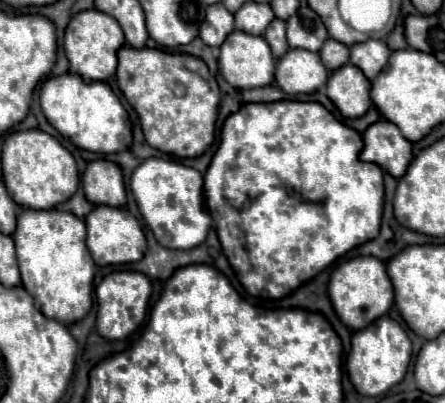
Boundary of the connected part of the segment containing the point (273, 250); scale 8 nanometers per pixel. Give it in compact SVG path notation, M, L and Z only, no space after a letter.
M276 101L276 103L250 103L242 105L242 109L234 115L230 115L222 127L222 139L220 147L214 155L214 161L210 163L204 185L206 185L206 205L210 205L210 213L214 217L214 225L224 249L224 255L228 257L230 265L234 267L240 283L244 289L254 297L272 297L280 299L296 291L306 281L314 279L322 269L338 261L344 253L350 249L372 241L380 233L382 218L382 197L384 197L384 185L382 185L382 169L378 165L370 165L360 161L362 151L362 135L344 123L340 123L328 109L324 109L320 103L302 103L302 101Z

